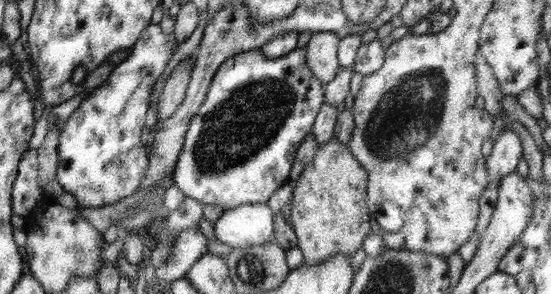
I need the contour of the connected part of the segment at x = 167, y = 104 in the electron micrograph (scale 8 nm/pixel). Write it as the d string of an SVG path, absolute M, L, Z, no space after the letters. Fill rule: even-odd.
M181 61L172 70L165 82L159 102L157 104L158 118L156 128L173 117L188 94L188 84L192 76L192 64L189 61Z

